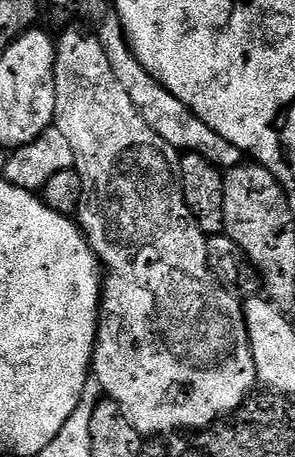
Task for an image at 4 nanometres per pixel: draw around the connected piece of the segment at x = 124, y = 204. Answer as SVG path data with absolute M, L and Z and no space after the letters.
M72 28L69 32L64 32L55 41L56 46L56 65L54 66L54 82L56 83L56 119L54 126L58 130L62 130L62 135L65 136L66 142L70 142L70 150L74 150L74 171L76 177L80 179L80 206L78 209L78 223L80 230L84 237L88 239L88 245L92 247L92 252L101 262L102 265L102 291L100 294L100 322L96 325L96 350L92 353L92 366L90 369L91 375L99 384L101 393L107 399L110 399L117 404L122 410L122 414L126 414L126 418L130 422L130 426L134 426L134 430L138 430L141 437L155 438L157 436L166 436L169 434L192 434L197 430L203 430L213 427L216 421L219 421L228 415L231 415L244 404L245 400L253 393L257 387L258 379L256 377L256 367L254 366L254 354L250 350L250 338L248 337L248 327L244 321L244 306L243 303L233 293L229 292L227 288L223 288L218 282L218 278L214 278L214 274L210 270L210 262L206 258L206 246L208 245L208 236L198 226L198 222L190 214L190 210L184 201L184 192L180 189L180 177L178 175L177 165L174 160L171 160L170 149L168 144L162 138L158 138L154 134L154 130L150 130L150 126L146 126L146 122L142 118L140 111L134 106L134 102L130 102L130 94L126 94L122 82L118 82L118 78L114 78L114 70L110 70L110 62L106 62L106 50L102 48L97 37L90 34L87 36L84 32L79 32L78 29Z

